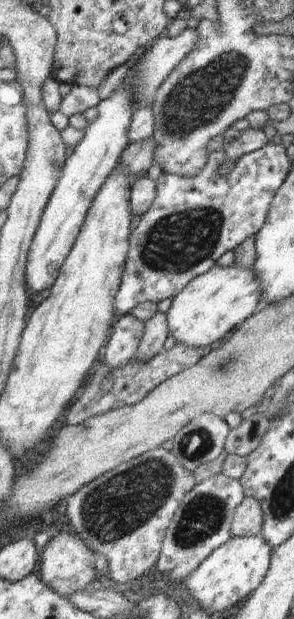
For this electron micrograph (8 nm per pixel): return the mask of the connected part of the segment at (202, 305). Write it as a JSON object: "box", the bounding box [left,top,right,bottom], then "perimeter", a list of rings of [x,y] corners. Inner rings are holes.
{"box":[166,264,261,348],"perimeter":[[[215,264],[172,298],[172,304],[166,312],[169,334],[177,343],[209,348],[258,310],[261,295],[260,280],[253,268],[237,264],[220,267]]]}

